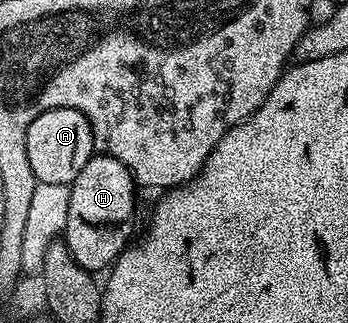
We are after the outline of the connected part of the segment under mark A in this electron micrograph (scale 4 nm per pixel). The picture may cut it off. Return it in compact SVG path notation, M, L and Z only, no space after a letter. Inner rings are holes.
M71 107L69 109L46 109L36 119L32 119L32 127L28 127L26 136L26 150L28 151L28 167L32 167L32 175L39 186L42 185L73 185L76 175L88 163L90 157L95 156L94 136L92 127L88 123L85 112L81 108Z

